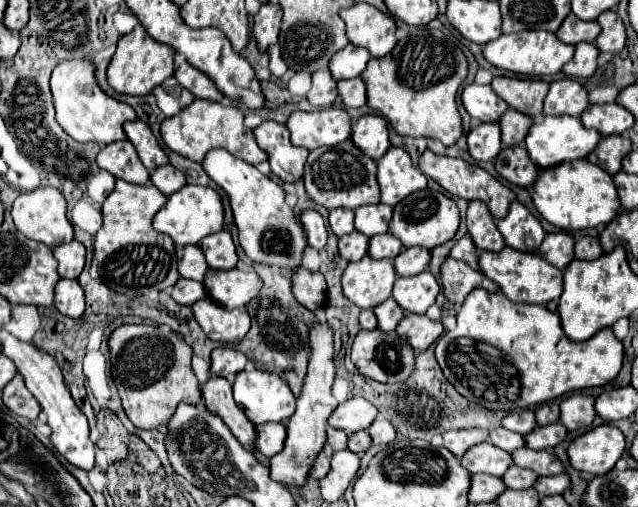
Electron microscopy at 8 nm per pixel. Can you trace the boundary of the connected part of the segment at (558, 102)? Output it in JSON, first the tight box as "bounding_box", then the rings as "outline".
{"bounding_box":[544,79,588,117],"outline":[[[558,79],[550,83],[550,91],[544,101],[544,115],[572,115],[580,117],[580,113],[588,107],[586,89],[574,79]]]}

